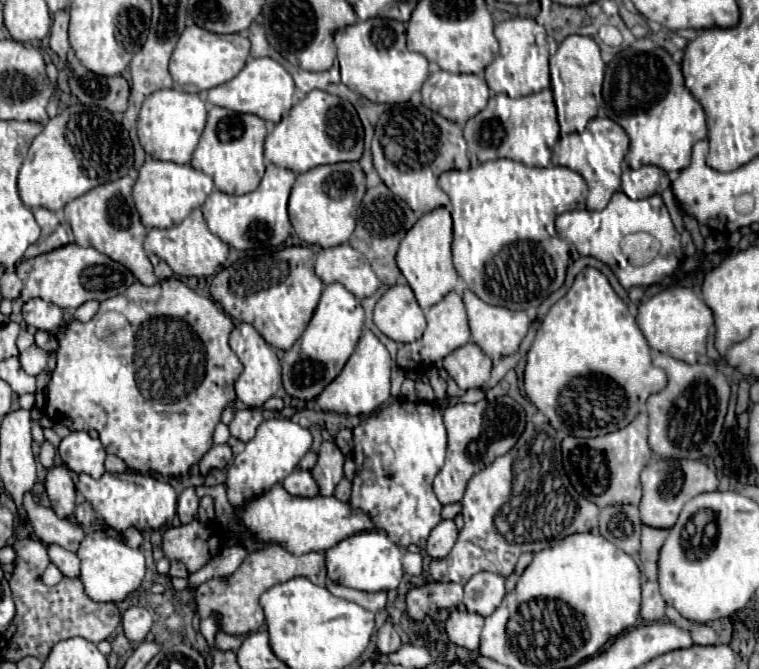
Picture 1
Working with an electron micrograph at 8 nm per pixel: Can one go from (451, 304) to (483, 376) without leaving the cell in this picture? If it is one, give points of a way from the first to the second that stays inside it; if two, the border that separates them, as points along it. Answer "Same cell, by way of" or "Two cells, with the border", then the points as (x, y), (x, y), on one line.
Two cells, with the border (443, 361), (451, 352), (453, 352), (453, 350), (456, 350), (457, 348), (460, 348), (461, 346), (464, 346), (465, 344), (471, 342)

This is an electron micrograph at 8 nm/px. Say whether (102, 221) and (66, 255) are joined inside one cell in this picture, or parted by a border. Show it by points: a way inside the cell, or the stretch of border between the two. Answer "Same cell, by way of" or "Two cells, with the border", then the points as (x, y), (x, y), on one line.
Two cells, with the border (74, 243), (82, 247), (96, 248), (105, 256), (109, 256), (111, 260), (124, 264), (125, 268), (128, 268), (133, 273), (136, 281)

